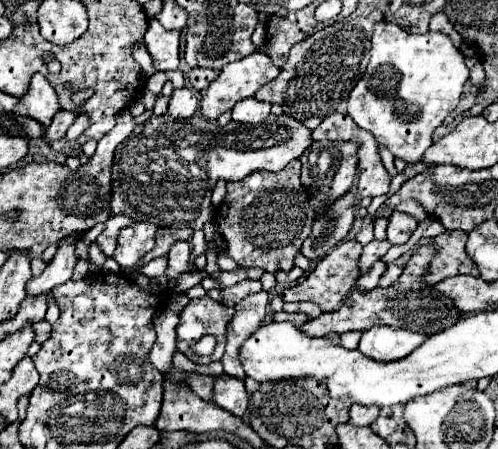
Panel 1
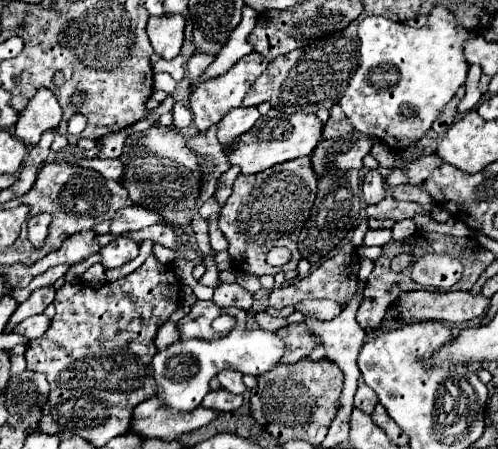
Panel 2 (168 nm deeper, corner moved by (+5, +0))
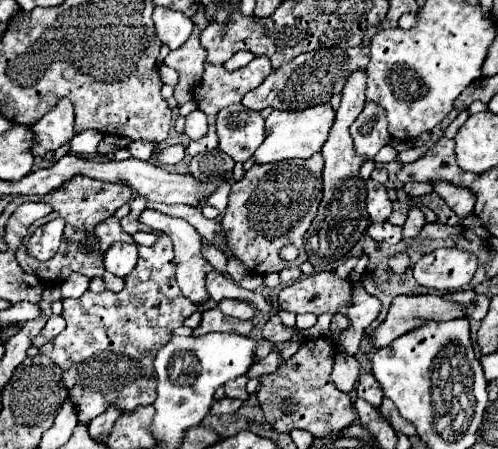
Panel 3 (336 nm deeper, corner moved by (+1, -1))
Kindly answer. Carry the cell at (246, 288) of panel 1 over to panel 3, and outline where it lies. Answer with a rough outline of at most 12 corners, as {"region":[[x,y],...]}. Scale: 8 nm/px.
{"region":[[224,298],[218,308],[234,318],[250,320],[254,306],[244,300]]}

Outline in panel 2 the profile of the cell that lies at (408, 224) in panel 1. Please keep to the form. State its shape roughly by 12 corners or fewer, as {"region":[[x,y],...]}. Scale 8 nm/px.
{"region":[[414,219],[396,221],[392,227],[394,241],[406,239],[416,233]]}

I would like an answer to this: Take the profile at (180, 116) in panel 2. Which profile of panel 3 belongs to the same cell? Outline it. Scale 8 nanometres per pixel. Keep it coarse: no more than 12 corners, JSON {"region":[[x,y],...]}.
{"region":[[202,110],[186,116],[184,132],[190,140],[198,140],[208,130],[208,120]]}

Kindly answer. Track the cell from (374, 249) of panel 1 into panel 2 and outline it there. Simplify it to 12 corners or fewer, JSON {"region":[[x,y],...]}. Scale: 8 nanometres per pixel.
{"region":[[368,229],[364,245],[386,245],[390,229]]}

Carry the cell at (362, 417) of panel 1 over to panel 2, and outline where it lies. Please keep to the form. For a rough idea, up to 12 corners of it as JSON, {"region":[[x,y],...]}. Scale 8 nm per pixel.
{"region":[[358,379],[354,407],[370,415],[378,397],[374,389]]}

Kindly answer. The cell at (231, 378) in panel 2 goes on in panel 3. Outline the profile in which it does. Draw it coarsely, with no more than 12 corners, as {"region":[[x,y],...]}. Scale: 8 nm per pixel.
{"region":[[246,376],[224,386],[228,398],[248,398]]}

